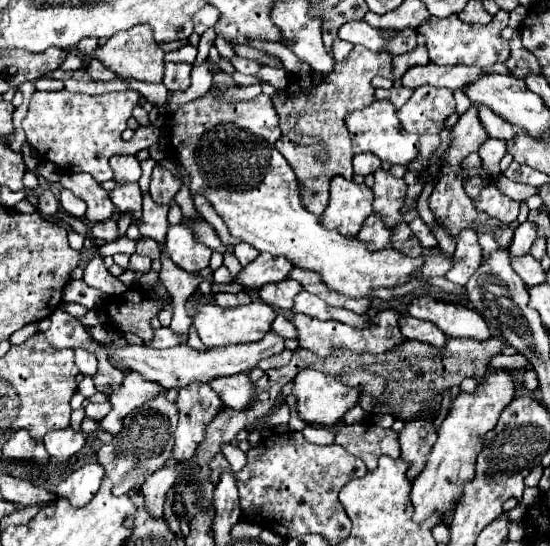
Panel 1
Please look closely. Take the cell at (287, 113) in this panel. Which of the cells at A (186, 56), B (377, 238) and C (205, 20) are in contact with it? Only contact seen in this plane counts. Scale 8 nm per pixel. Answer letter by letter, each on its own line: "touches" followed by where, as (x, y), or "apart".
A: apart
B: apart
C: apart

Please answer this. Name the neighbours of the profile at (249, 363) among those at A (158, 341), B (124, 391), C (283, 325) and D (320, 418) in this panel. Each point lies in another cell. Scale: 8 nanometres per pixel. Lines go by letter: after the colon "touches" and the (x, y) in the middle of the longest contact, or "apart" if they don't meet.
A: touches (165, 347)
B: touches (149, 379)
C: touches (279, 334)
D: apart

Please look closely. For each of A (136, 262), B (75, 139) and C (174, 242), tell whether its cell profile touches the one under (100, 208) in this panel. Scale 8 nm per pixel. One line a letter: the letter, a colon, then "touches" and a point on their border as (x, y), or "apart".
A: apart
B: touches (83, 172)
C: apart

